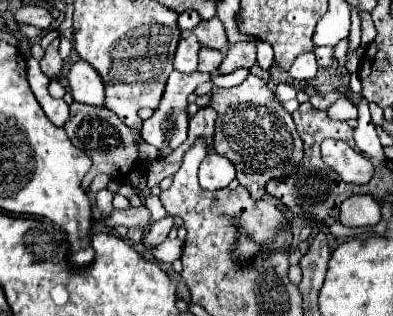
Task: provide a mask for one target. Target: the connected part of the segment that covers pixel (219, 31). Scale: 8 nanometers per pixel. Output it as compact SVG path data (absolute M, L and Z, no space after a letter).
M211 17L209 21L201 19L195 29L181 33L181 37L189 37L189 35L195 35L201 45L211 47L211 49L219 49L223 53L229 47L229 41L225 37L225 29L223 29L223 23L219 21L219 17Z

